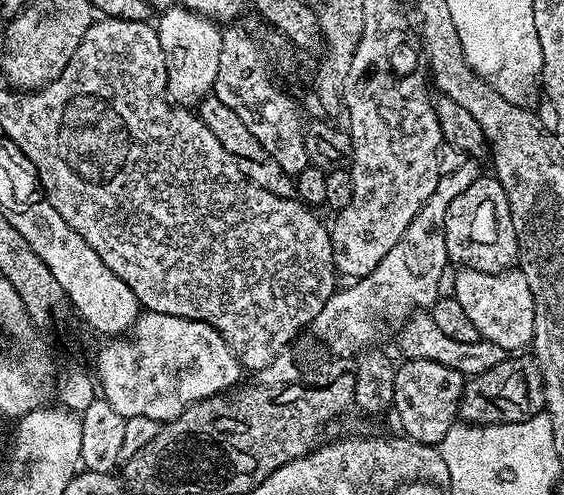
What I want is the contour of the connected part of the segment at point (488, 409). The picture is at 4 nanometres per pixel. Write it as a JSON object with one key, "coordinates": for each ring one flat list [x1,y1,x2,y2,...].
{"coordinates":[[504,357,493,369,472,375,464,382,463,396,459,402,459,419,464,423,516,423,540,414,546,408,542,375,534,358]]}

